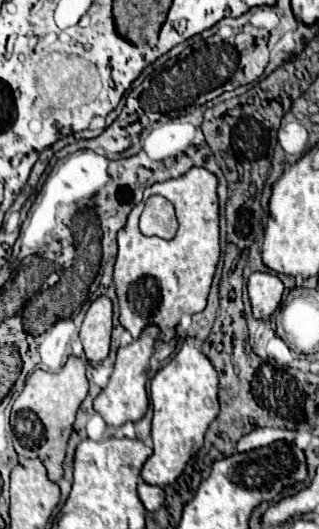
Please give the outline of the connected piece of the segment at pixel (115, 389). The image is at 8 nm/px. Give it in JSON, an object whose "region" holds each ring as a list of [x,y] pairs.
{"region":[[[145,331],[141,333],[141,337],[137,341],[133,341],[131,345],[119,347],[117,351],[117,361],[115,361],[115,369],[113,375],[107,383],[107,387],[97,395],[97,399],[93,401],[95,411],[105,419],[107,425],[111,427],[121,427],[127,421],[139,421],[147,407],[149,407],[149,399],[147,399],[147,391],[145,391],[145,383],[147,383],[147,371],[149,371],[149,357],[153,353],[155,339],[151,335],[147,335]]]}

